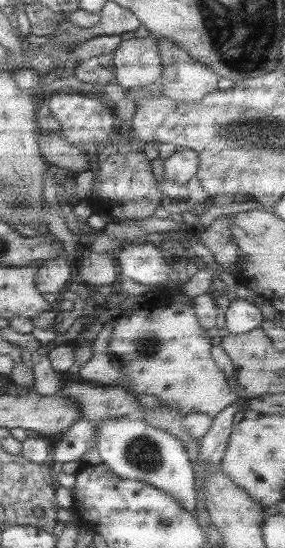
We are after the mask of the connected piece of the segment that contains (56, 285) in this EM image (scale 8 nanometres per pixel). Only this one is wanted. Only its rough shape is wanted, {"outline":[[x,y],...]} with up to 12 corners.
{"outline":[[65,256],[47,260],[37,284],[42,293],[60,293],[72,281]]}

